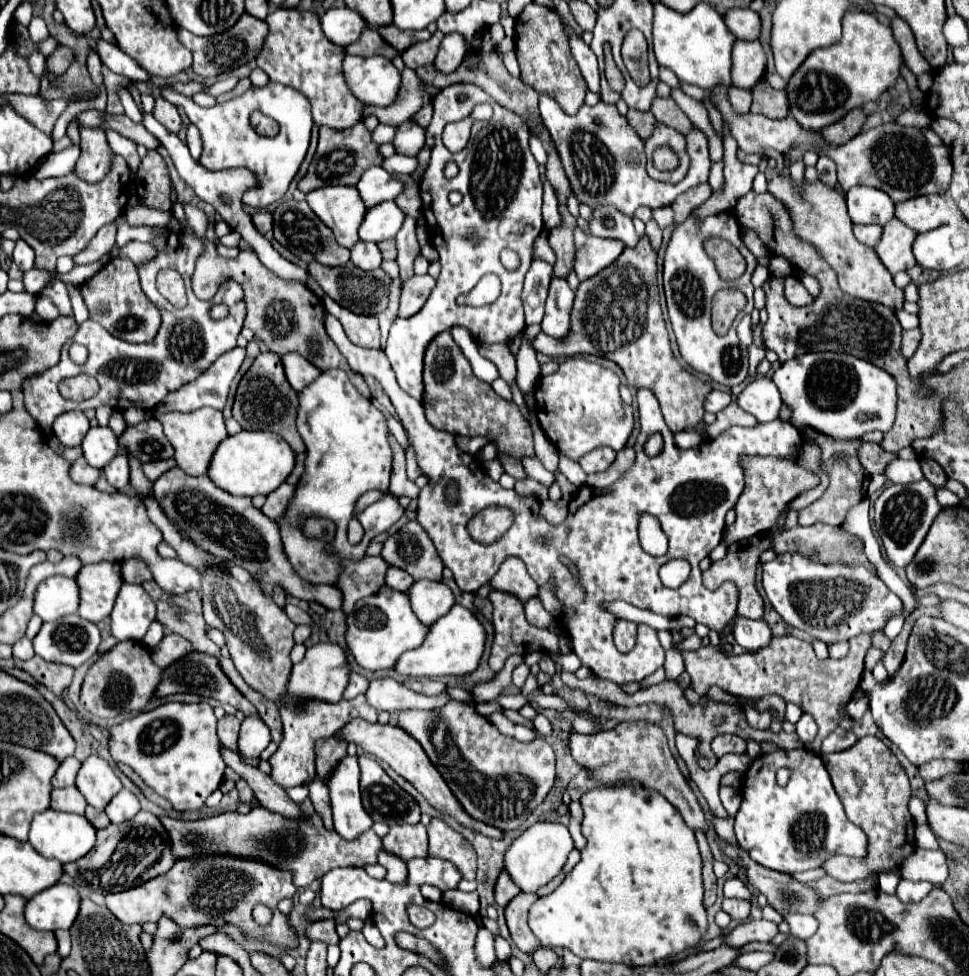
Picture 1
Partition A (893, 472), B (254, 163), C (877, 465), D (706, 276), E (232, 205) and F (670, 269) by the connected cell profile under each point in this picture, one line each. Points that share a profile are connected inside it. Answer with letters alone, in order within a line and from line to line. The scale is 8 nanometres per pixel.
A
B
C
D F
E

